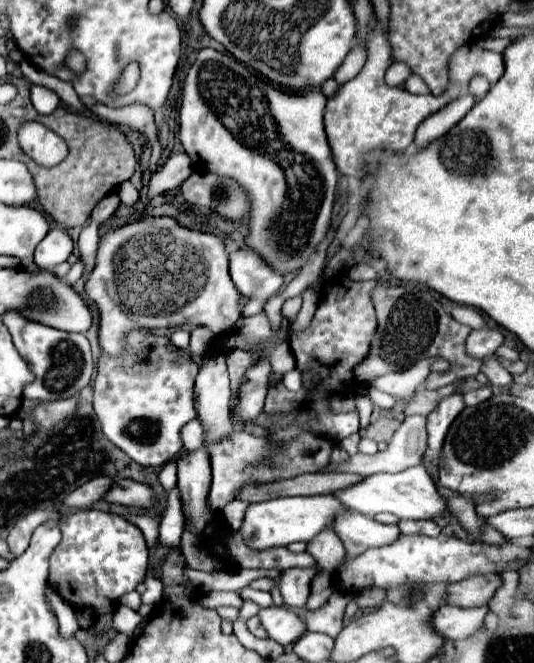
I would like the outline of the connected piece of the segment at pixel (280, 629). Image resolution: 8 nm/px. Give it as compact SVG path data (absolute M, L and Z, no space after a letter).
M286 607L260 609L260 621L268 631L268 637L278 641L282 647L296 643L296 639L306 633L306 621Z

